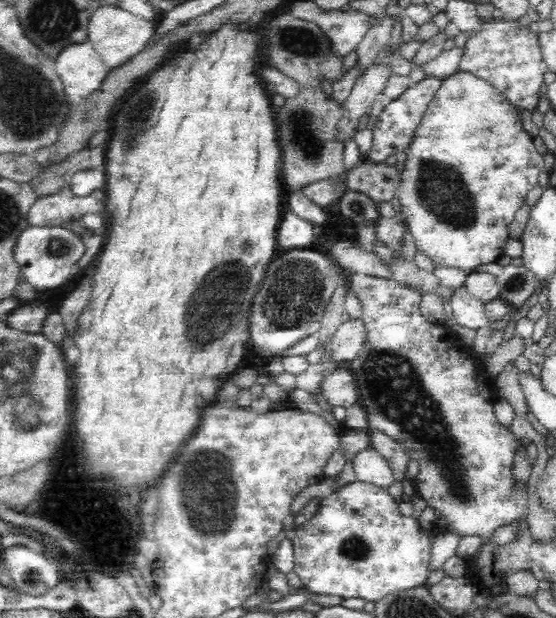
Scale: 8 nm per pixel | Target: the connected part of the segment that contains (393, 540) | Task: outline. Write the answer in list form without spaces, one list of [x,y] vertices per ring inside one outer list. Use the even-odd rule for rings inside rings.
[[[358,480],[346,485],[338,485],[330,495],[321,499],[317,512],[312,516],[312,519],[297,527],[295,536],[291,540],[294,544],[295,565],[293,571],[300,577],[304,587],[318,595],[335,595],[342,598],[361,597],[366,599],[367,602],[375,602],[389,593],[394,593],[394,591],[410,589],[418,585],[424,586],[429,576],[428,571],[430,569],[428,569],[428,565],[432,561],[433,537],[422,530],[418,520],[413,516],[404,517],[400,513],[398,504],[388,493],[386,487],[376,487],[370,483],[362,483]]]

